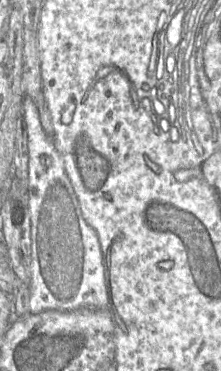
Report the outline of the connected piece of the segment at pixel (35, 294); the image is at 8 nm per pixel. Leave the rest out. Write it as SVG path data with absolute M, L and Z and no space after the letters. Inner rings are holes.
M25 95L23 116L29 153L29 209L31 220L31 281L29 312L109 308L104 257L99 236L83 218L63 159L40 122L32 98Z

